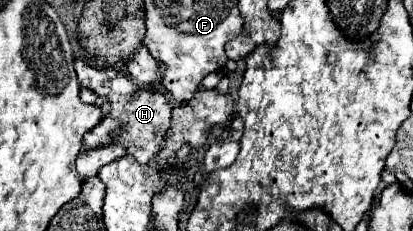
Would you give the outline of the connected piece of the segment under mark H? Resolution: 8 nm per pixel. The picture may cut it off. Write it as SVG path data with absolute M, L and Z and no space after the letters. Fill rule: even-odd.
M77 59L75 71L81 85L89 87L93 93L105 97L111 103L111 113L83 137L83 151L121 141L129 149L129 155L139 159L139 163L151 163L157 151L165 145L165 133L171 125L173 107L171 99L167 99L167 93L159 89L141 89L125 73L117 69L95 69L85 59ZM119 127L123 127L123 135L119 135L119 139L111 139L111 131L119 131Z

